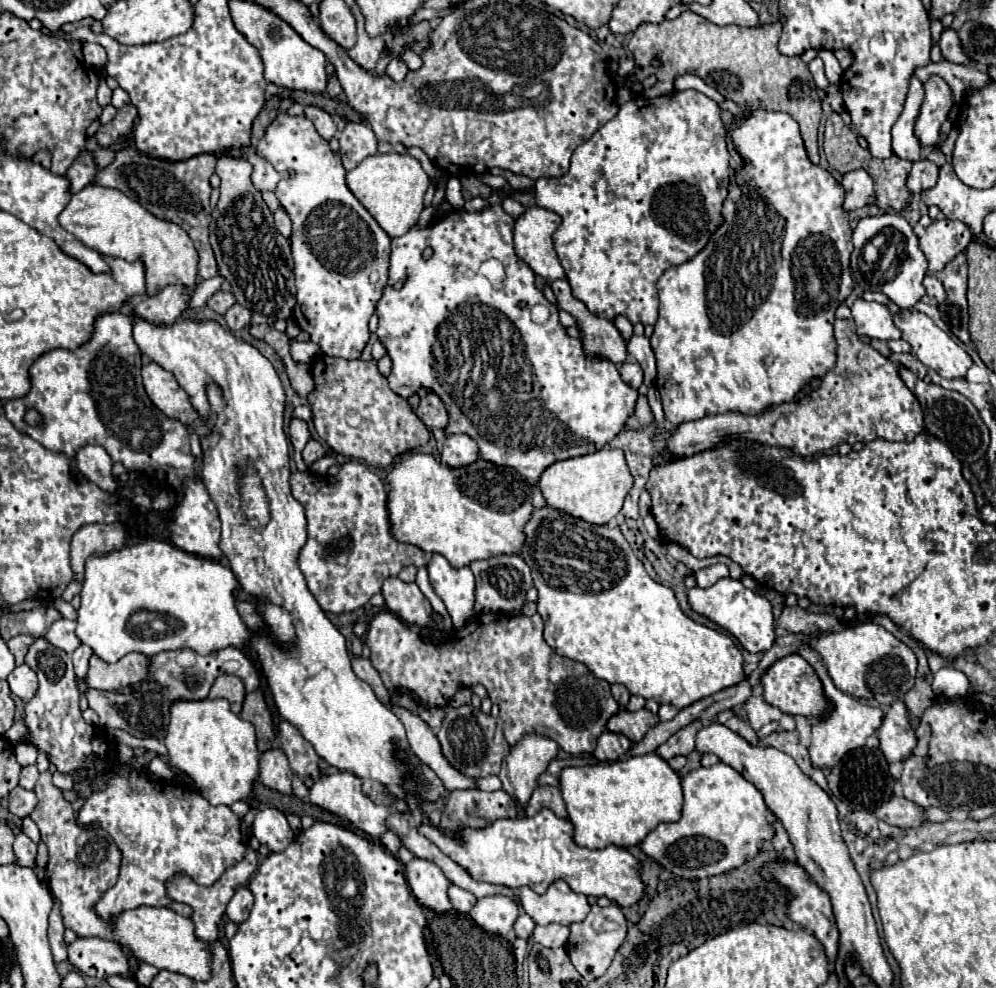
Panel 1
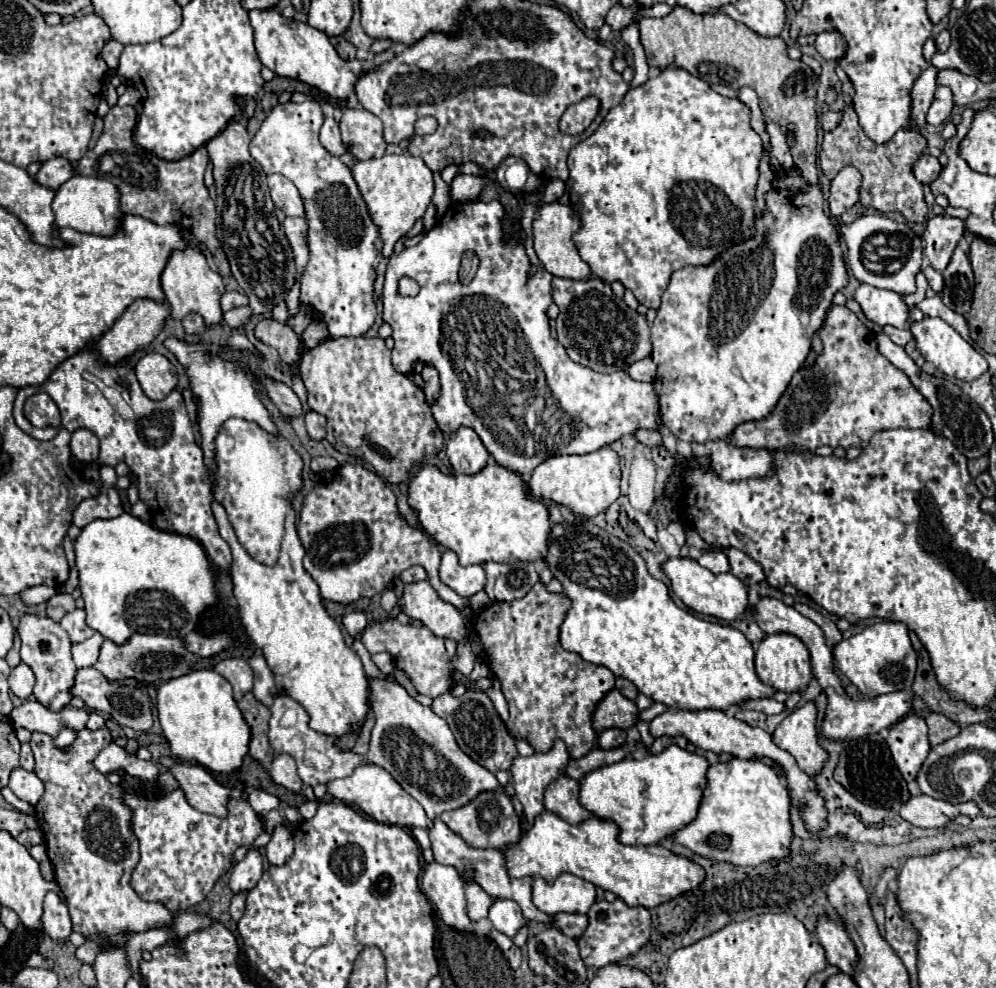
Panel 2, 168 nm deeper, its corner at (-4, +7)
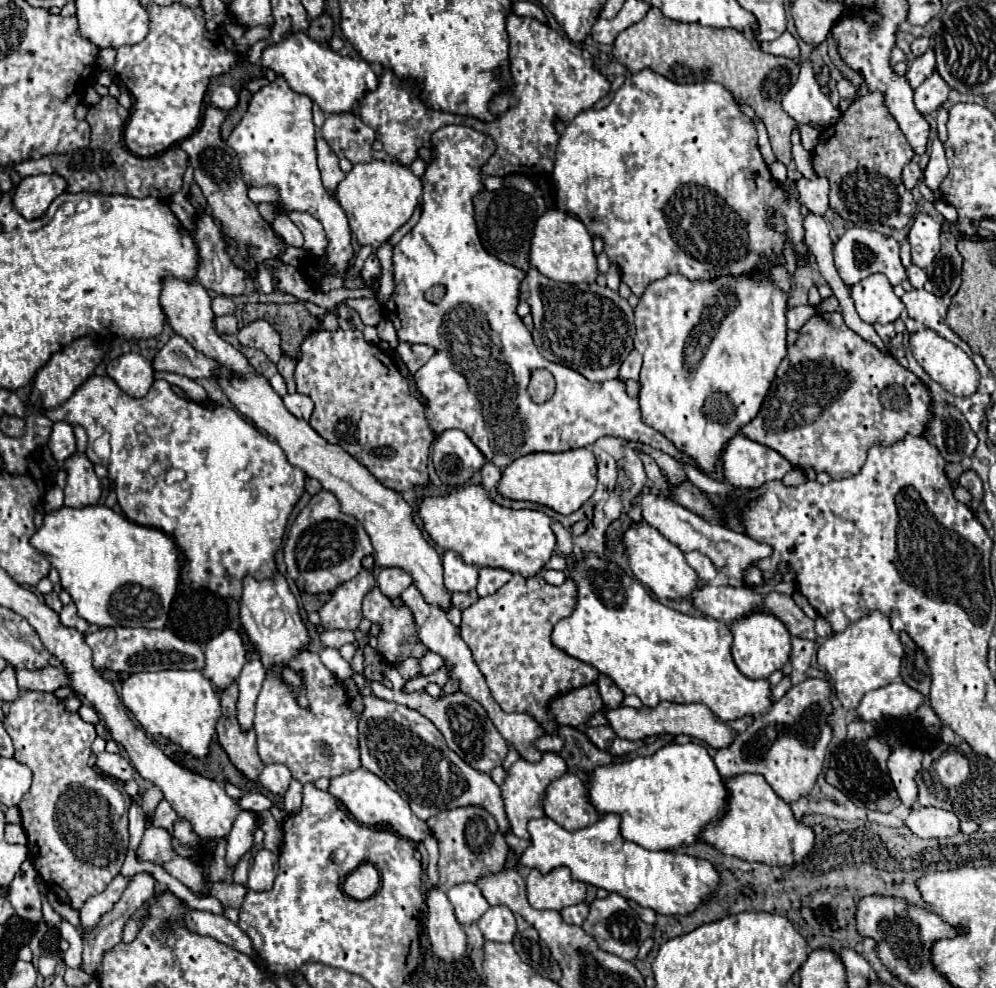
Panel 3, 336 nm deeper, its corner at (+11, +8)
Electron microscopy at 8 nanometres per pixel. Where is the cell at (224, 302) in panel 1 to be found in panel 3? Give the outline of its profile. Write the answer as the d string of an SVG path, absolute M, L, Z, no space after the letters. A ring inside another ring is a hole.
M215 296L213 298L213 314L215 316L225 316L225 314L235 314L235 304L227 296Z

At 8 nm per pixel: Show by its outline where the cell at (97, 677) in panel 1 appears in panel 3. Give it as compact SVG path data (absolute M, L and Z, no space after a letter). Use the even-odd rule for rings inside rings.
M99 628L97 632L89 634L87 644L93 650L93 666L97 670L113 670L121 672L123 676L133 672L147 672L147 670L203 670L205 668L205 654L197 642L185 642L177 638L171 630L149 630L149 628ZM115 632L115 640L107 642L107 634Z

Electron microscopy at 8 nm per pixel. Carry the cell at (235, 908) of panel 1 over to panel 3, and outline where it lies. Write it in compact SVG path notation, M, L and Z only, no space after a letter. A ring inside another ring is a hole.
M241 810L231 834L227 836L227 862L231 866L235 866L239 862L239 858L253 848L253 830L259 824L259 816L257 812L251 810Z

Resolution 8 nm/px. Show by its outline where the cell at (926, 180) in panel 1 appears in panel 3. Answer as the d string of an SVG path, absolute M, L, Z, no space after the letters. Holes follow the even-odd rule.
M909 162L905 168L903 168L903 184L907 190L911 190L923 176L923 170L917 166L917 162Z

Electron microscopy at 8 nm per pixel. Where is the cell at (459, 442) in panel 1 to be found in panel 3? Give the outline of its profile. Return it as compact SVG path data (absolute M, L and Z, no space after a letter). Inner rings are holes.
M461 430L443 432L431 446L435 472L449 488L467 484L487 462L483 452Z

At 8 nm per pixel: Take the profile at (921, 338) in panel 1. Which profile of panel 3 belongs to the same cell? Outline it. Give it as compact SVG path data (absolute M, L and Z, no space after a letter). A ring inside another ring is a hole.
M925 328L925 330L917 330L915 334L911 334L911 350L915 360L919 362L919 366L937 382L941 384L947 392L951 392L953 396L971 396L973 392L977 392L977 384L979 384L979 372L973 364L973 360L955 344L947 342L945 338L937 336L933 330Z

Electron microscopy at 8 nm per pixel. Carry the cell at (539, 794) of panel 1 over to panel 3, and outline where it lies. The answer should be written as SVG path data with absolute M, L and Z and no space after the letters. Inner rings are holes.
M565 774L549 784L545 794L545 814L565 830L585 828L603 816L589 804L585 780L575 774Z

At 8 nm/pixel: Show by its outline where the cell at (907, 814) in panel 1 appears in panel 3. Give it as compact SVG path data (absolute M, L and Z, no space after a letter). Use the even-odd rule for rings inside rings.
M913 808L905 826L919 838L951 838L959 832L959 818L939 808Z

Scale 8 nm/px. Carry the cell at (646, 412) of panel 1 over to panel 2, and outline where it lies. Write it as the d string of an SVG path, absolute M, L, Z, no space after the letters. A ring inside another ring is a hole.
M638 429L638 431L636 431L636 437L638 437L638 441L640 441L642 445L648 445L648 447L662 445L662 437L660 437L660 433L658 433L656 429L652 429L652 431L648 431L648 429Z

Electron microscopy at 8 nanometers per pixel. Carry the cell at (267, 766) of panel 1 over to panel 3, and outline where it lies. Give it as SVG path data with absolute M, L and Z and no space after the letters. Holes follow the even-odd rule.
M269 764L269 766L265 766L265 770L261 772L261 776L259 776L259 782L269 790L269 792L273 792L273 794L285 794L287 792L287 788L289 788L289 782L291 782L291 772L285 768L285 766L281 766L281 764Z

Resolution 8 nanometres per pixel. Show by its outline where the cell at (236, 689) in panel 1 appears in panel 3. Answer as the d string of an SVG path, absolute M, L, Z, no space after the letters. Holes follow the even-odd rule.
M227 628L219 636L207 642L207 666L203 674L217 686L227 688L231 682L237 680L243 664L247 662L247 650L243 638L237 630Z

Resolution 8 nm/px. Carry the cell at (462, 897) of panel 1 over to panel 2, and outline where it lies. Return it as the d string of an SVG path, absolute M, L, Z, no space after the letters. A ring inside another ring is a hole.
M470 881L464 887L464 891L466 891L466 901L468 901L468 907L466 907L468 909L468 917L472 921L484 919L488 915L488 907L492 905L494 899L480 885L476 885L474 881Z

